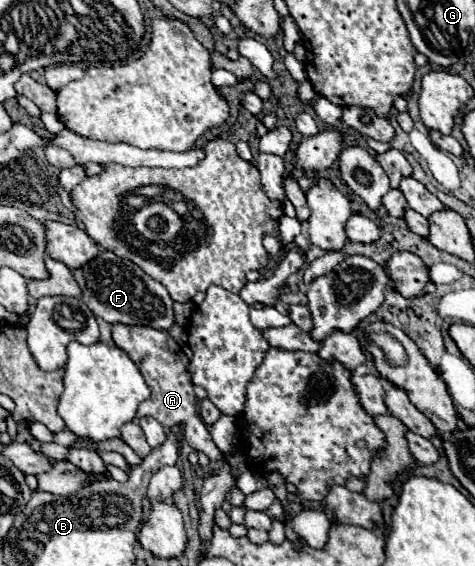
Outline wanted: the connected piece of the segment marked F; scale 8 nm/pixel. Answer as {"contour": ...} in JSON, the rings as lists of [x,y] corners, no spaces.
{"contour":[[[110,251],[100,253],[92,263],[74,271],[74,279],[84,291],[82,301],[90,307],[96,317],[102,317],[108,323],[126,323],[126,325],[146,325],[154,329],[168,331],[174,325],[172,299],[166,287],[136,267],[132,261],[120,259]]]}

